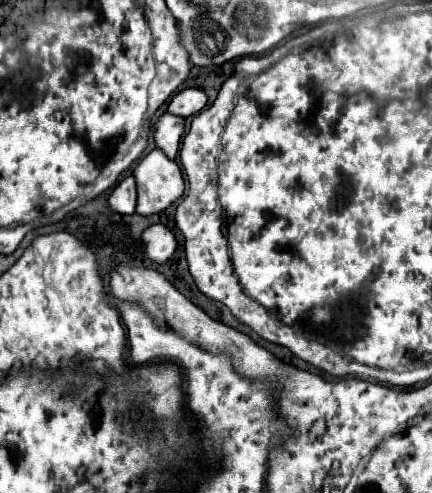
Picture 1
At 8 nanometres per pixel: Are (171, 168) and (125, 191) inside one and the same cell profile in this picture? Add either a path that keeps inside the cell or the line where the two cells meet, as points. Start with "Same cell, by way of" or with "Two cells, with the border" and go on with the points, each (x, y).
Two cells, with the border (132, 176), (136, 179), (136, 188), (138, 195), (136, 212)

